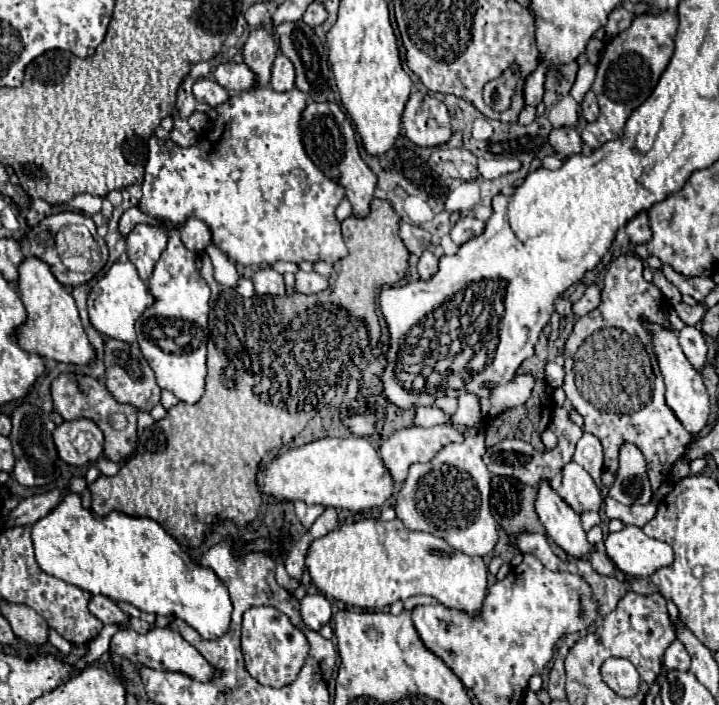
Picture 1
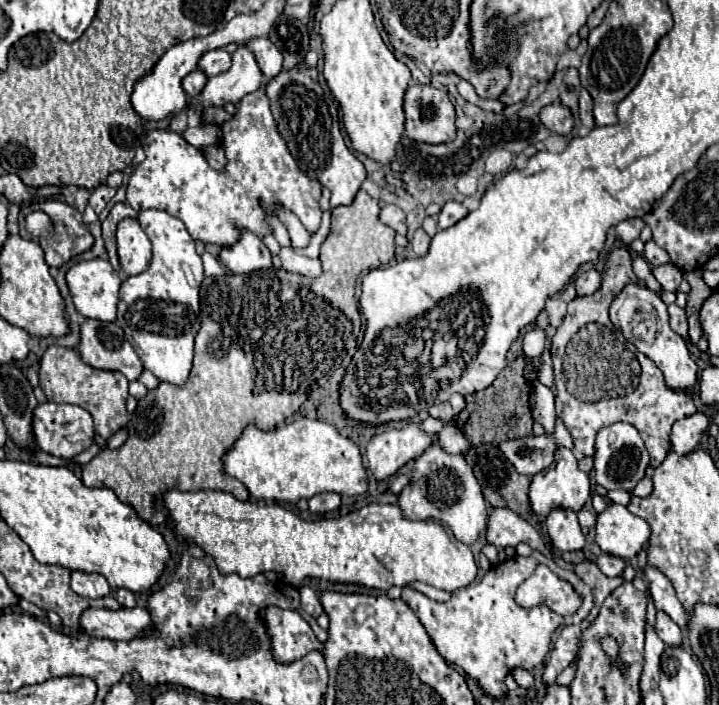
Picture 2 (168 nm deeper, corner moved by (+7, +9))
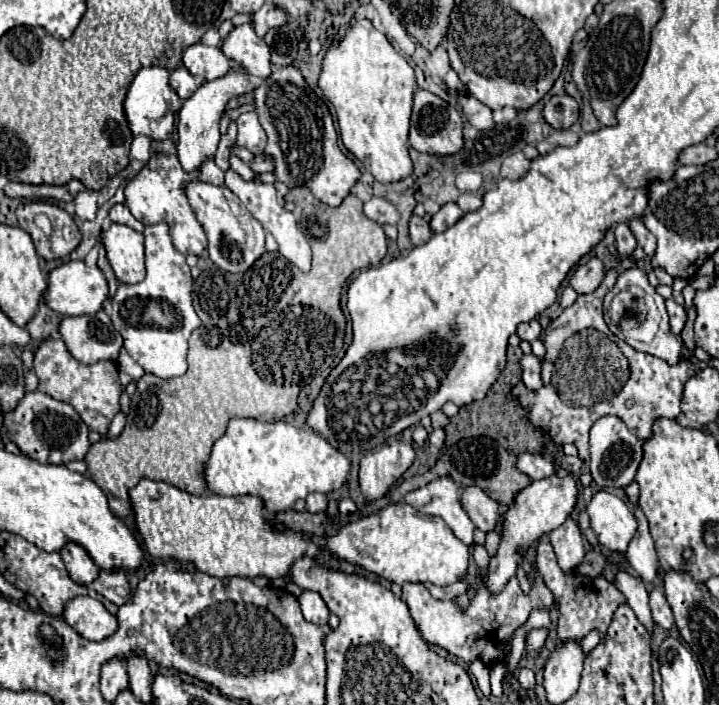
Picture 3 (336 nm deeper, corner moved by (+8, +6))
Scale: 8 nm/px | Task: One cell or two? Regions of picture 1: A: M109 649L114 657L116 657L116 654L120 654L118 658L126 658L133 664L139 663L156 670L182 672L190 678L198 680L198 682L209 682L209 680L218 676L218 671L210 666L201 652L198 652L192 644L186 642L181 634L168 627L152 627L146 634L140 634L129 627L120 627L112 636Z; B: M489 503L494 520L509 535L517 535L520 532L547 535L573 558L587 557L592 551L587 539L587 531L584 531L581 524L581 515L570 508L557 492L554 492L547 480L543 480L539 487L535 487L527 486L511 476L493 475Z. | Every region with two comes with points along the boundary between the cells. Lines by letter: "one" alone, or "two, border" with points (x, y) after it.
A: one
B: two, border (537, 487), (534, 509), (547, 534)

